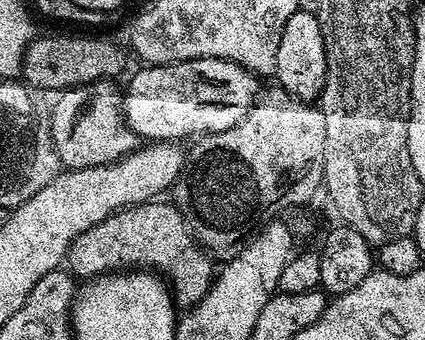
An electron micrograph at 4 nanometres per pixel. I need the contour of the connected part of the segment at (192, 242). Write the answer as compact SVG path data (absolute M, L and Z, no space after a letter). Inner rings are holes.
M153 200L142 206L130 206L94 224L94 228L82 232L70 244L66 259L67 269L77 279L91 280L109 272L151 268L170 283L177 307L195 306L208 295L208 290L212 287L214 262L188 229L180 209L171 201L164 201Z

